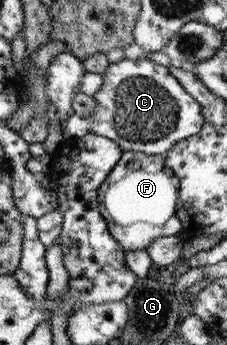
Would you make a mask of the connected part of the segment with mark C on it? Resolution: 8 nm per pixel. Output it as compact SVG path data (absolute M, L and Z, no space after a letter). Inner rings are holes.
M145 57L109 63L99 89L91 96L97 101L94 111L87 119L72 114L63 123L64 139L94 133L115 141L122 152L163 156L175 143L196 135L204 122L200 104L181 87L169 68Z

